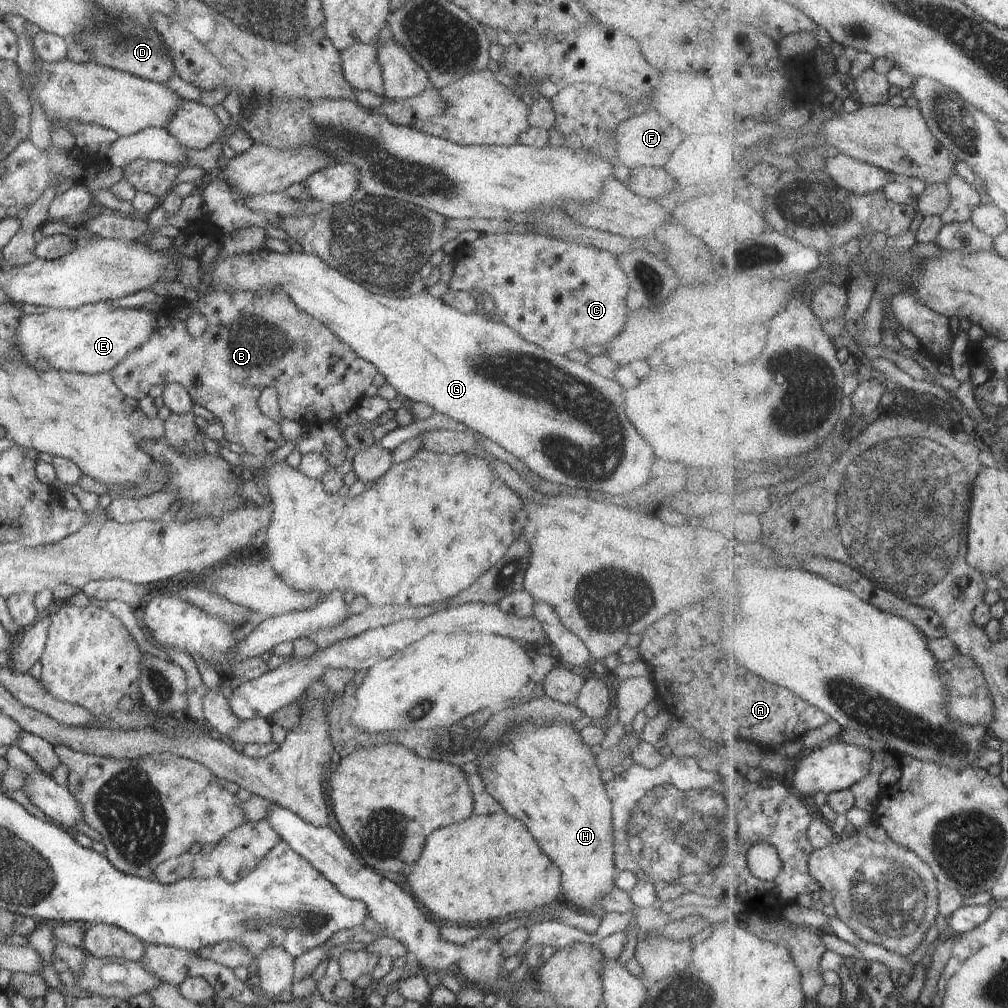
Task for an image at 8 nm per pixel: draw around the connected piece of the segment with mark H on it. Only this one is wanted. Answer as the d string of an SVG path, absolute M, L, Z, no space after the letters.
M518 724L510 730L512 734L508 736L508 742L502 742L474 762L478 766L477 775L486 786L486 793L500 804L506 814L516 816L516 820L530 830L534 840L540 844L540 850L552 858L552 864L558 866L564 896L562 904L588 915L594 907L598 907L596 900L612 892L619 871L614 861L612 802L606 795L594 753L584 740L580 740L580 734L572 724Z

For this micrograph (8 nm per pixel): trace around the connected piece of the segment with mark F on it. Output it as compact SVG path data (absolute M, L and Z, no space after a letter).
M648 108L644 114L633 115L615 129L615 140L617 145L618 164L637 170L646 166L664 166L672 152L682 142L684 134L670 124L666 118L662 118L654 109Z

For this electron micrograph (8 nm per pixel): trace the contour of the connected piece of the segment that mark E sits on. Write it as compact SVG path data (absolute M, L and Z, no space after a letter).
M103 302L78 309L42 309L30 315L23 312L15 334L18 336L20 350L26 358L44 356L57 370L94 375L110 373L128 357L128 354L143 346L155 332L157 320L158 318L148 309L122 308L111 302Z

